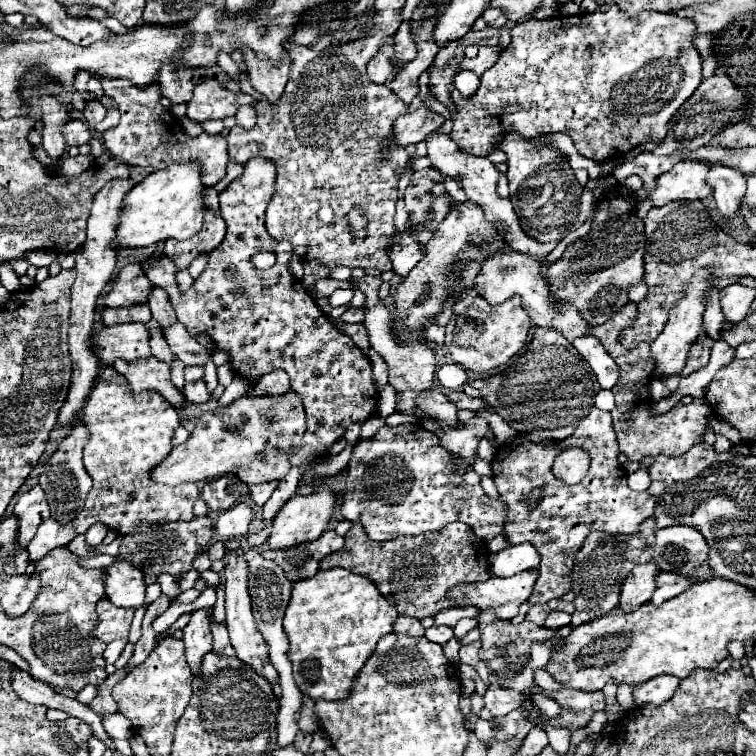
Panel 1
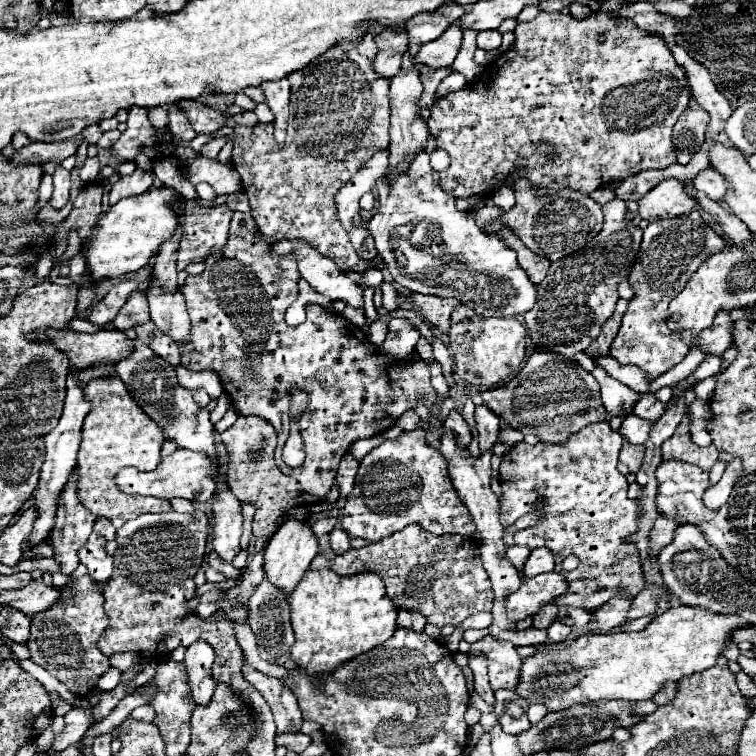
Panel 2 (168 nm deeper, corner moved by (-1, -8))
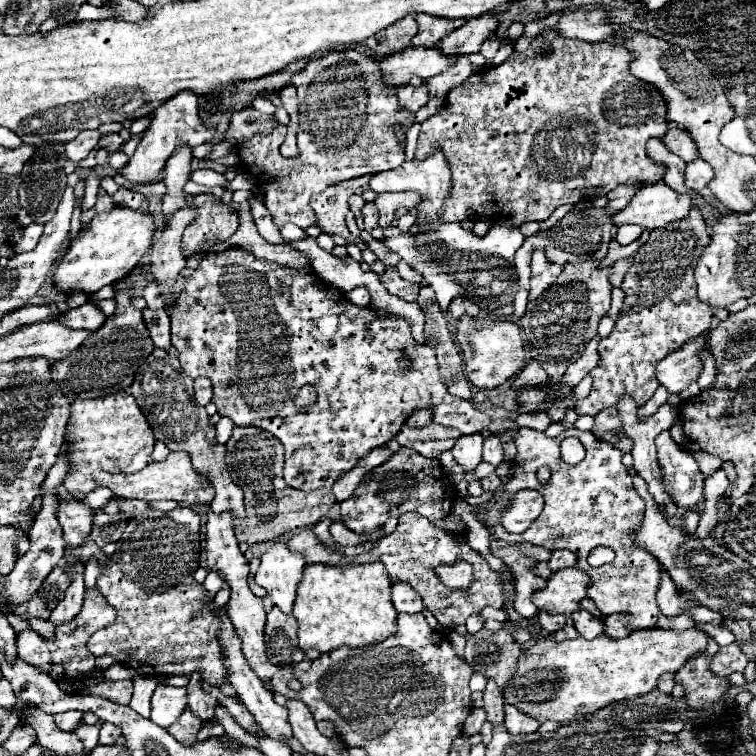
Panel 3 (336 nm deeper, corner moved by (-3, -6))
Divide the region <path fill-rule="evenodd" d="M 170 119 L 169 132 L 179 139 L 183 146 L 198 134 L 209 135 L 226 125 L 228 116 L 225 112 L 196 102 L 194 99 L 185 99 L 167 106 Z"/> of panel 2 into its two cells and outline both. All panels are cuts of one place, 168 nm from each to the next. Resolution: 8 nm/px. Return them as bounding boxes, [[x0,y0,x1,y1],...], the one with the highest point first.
[[178,99,228,135],[167,104,197,147]]

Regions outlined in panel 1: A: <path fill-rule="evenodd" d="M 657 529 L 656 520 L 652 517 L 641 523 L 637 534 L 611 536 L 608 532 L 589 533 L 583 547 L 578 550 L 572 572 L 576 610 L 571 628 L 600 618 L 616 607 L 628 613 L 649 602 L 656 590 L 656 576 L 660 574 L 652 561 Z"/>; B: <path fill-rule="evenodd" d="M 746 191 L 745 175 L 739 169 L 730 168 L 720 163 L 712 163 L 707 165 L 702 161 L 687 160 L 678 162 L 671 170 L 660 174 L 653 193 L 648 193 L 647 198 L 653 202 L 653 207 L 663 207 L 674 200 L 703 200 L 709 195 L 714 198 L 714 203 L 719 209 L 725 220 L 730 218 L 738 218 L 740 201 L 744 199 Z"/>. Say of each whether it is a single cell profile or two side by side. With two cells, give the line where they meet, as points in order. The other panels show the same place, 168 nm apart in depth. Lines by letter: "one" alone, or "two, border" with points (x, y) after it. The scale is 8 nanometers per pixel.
A: two, border (651, 561), (637, 563), (622, 580), (620, 583), (618, 606)
B: two, border (710, 165), (704, 181), (711, 189), (712, 194)

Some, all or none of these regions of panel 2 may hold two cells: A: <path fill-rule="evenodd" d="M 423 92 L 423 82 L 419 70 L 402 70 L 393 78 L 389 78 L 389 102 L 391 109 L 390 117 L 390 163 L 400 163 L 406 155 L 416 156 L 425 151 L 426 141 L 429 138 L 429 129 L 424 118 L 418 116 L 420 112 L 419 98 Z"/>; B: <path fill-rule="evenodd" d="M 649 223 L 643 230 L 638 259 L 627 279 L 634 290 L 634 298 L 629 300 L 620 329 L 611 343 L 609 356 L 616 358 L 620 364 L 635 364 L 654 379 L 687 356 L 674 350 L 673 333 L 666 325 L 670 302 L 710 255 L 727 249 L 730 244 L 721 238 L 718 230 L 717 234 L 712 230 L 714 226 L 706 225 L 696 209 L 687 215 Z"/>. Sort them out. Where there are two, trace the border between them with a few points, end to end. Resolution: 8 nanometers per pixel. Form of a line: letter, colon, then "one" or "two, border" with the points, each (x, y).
A: one
B: one

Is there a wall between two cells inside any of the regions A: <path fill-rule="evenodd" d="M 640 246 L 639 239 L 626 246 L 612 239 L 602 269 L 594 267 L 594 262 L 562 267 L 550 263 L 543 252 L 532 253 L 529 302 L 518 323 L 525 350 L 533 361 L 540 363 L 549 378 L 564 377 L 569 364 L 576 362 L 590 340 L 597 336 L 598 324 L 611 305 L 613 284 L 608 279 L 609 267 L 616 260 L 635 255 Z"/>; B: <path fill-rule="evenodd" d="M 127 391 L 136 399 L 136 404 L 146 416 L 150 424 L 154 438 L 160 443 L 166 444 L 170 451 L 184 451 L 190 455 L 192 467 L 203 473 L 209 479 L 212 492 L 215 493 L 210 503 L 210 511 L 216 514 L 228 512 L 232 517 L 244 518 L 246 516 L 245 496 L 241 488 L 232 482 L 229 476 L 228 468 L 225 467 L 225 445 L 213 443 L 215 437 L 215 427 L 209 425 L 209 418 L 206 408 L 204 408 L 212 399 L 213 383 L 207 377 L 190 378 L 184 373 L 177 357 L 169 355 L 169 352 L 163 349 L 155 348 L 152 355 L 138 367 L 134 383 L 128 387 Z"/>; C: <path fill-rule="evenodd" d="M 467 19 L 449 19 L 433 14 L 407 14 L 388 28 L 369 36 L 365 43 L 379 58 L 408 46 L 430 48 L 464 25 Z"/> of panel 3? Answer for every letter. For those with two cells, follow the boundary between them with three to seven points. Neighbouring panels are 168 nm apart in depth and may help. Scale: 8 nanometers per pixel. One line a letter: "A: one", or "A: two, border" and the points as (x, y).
A: two, border (563, 267), (555, 282), (536, 299), (529, 301)
B: two, border (193, 379), (194, 399), (204, 406)
C: two, border (415, 15), (418, 26), (417, 31), (410, 40), (411, 45)

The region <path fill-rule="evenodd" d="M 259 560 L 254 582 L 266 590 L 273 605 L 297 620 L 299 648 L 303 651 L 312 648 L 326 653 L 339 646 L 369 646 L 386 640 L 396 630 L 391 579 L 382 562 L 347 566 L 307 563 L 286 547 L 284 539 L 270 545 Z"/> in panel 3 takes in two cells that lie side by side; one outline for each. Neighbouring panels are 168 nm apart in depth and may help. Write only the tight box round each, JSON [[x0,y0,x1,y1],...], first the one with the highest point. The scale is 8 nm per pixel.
[[254,540,304,615],[293,562,397,653]]

